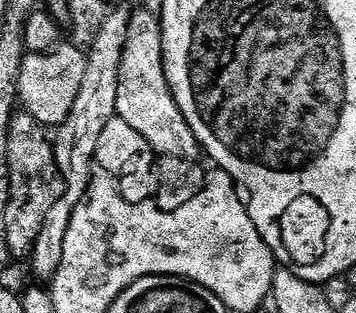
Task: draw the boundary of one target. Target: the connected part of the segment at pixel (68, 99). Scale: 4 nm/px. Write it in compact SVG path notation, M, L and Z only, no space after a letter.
M67 43L57 45L49 53L28 53L16 84L23 112L34 115L34 119L46 127L63 125L74 107L74 99L78 99L78 91L82 91L87 62L88 55L83 48Z

